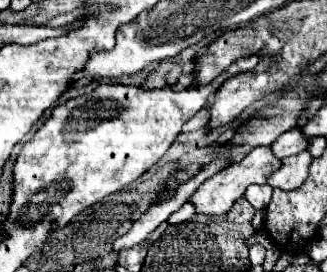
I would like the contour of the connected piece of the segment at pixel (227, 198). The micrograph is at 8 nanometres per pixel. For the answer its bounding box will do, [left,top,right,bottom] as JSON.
[189,146,281,216]

